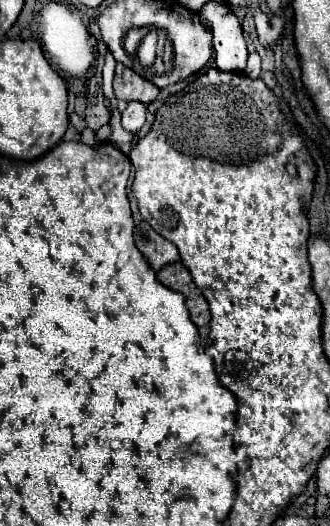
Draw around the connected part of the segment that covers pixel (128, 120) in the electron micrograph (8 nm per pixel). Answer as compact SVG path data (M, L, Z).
M130 102L126 106L126 110L122 112L122 126L124 126L124 130L138 132L142 128L144 120L146 120L146 106L140 104L140 102Z

